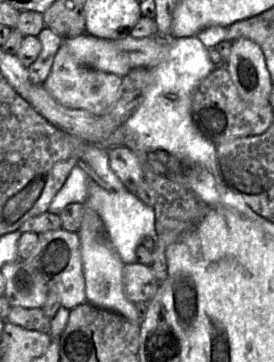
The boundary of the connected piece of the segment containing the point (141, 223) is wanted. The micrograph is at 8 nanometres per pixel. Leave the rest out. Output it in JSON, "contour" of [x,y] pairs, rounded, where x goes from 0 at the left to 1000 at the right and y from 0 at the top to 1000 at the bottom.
{"contour":[[[328,500],[318,564],[354,580],[383,627],[398,638],[398,657],[453,729],[496,727],[496,685],[526,655],[551,655],[580,669],[566,630],[566,580],[518,558],[485,530],[405,528],[376,519],[347,500]]]}

